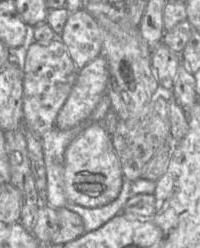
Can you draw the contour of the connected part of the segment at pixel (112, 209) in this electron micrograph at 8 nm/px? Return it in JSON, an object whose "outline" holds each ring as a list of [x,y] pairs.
{"outline":[[[124,178],[119,196],[113,202],[105,206],[86,208],[67,202],[65,207],[81,217],[85,232],[97,230],[113,217],[122,213],[126,202],[133,196],[131,195],[131,184],[132,182]]]}

